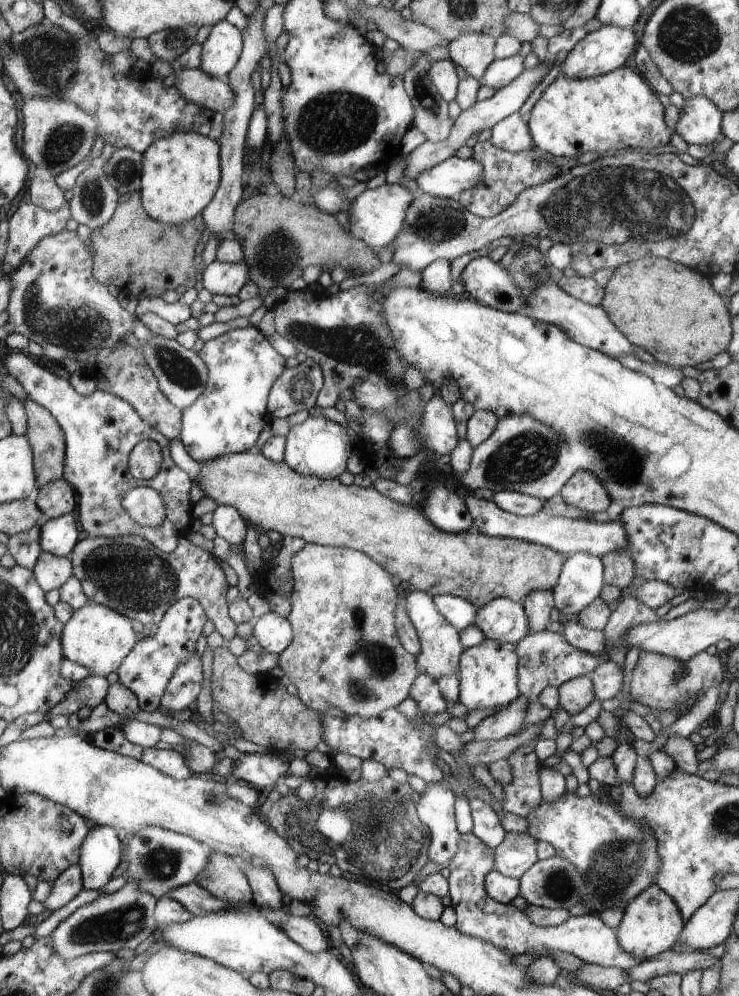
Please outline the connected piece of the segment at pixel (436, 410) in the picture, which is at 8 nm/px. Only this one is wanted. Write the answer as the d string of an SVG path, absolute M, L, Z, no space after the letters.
M436 393L423 408L423 426L419 429L423 445L440 456L448 456L462 440L457 433L452 406Z

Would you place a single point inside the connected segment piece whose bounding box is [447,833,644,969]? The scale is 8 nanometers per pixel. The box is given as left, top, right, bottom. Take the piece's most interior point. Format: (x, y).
(588, 937)

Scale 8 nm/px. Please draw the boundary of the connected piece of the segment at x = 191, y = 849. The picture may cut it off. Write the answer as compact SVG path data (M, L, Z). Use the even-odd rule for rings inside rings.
M144 827L132 835L125 850L123 847L120 863L125 861L128 866L122 876L127 881L139 883L139 888L145 893L150 893L158 902L172 889L195 882L199 872L210 861L209 856L212 853L216 852L192 837L164 827Z

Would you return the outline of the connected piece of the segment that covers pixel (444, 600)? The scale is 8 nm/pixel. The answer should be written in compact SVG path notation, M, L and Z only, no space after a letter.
M434 595L434 602L440 612L451 621L459 630L477 623L478 606L470 604L470 601L452 595Z

